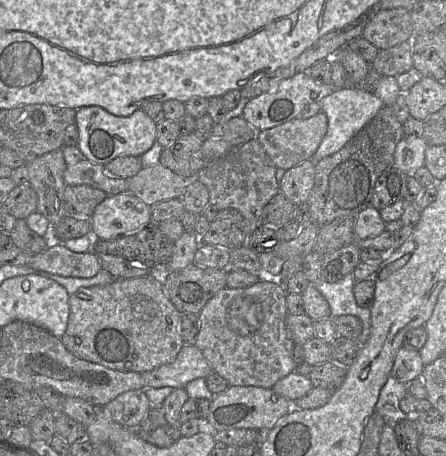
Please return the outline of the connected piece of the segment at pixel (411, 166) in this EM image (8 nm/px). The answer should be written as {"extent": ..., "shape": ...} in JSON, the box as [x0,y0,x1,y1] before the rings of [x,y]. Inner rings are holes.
{"extent":[393,135,427,177],"shape":[[[405,135],[396,146],[393,166],[413,177],[417,169],[425,166],[427,146],[424,137]]]}

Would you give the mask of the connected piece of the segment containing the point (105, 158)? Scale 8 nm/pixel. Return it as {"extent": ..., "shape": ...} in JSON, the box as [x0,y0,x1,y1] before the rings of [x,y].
{"extent":[76,106,157,165],"shape":[[[86,106],[76,110],[78,148],[85,158],[93,163],[107,165],[119,156],[141,157],[157,141],[156,123],[143,109],[130,116],[116,116],[99,106]]]}

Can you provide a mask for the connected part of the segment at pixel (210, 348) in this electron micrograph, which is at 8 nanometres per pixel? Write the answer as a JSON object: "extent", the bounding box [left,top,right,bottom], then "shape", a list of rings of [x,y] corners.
{"extent":[195,276,295,388],"shape":[[[262,276],[252,286],[229,288],[217,292],[200,311],[200,329],[195,345],[210,364],[213,372],[223,377],[230,386],[254,386],[272,388],[280,379],[295,370],[292,359],[294,341],[286,327],[288,314],[286,305],[287,291],[275,279]]]}

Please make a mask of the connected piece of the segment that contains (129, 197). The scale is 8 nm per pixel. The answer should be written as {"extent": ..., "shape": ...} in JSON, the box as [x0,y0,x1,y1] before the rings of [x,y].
{"extent":[91,194,150,240],"shape":[[[133,194],[107,195],[91,216],[95,240],[113,240],[150,223],[150,207]]]}

